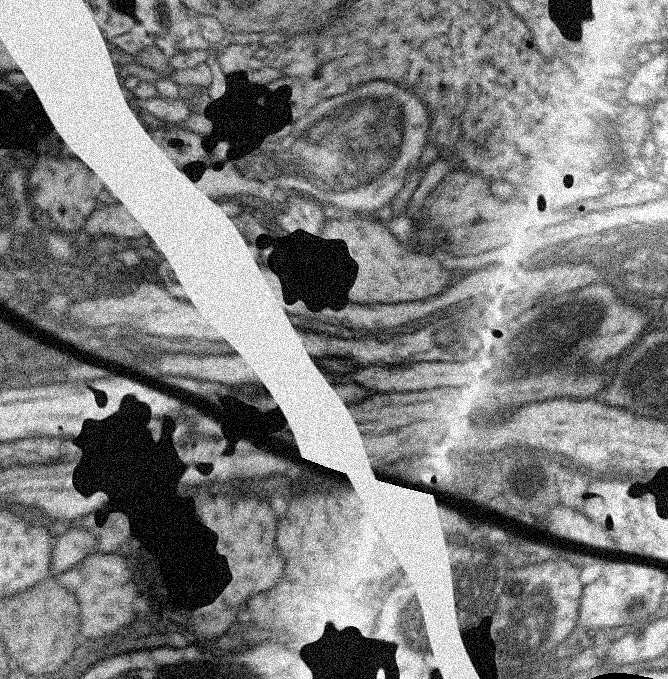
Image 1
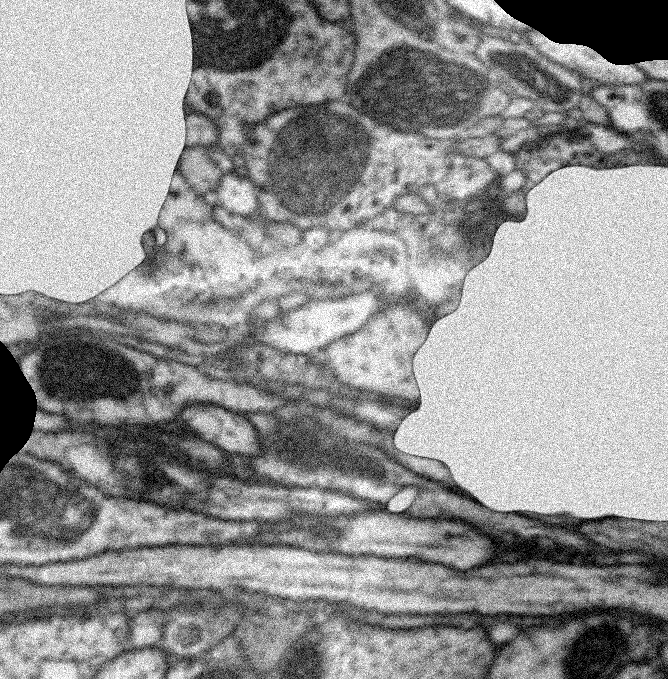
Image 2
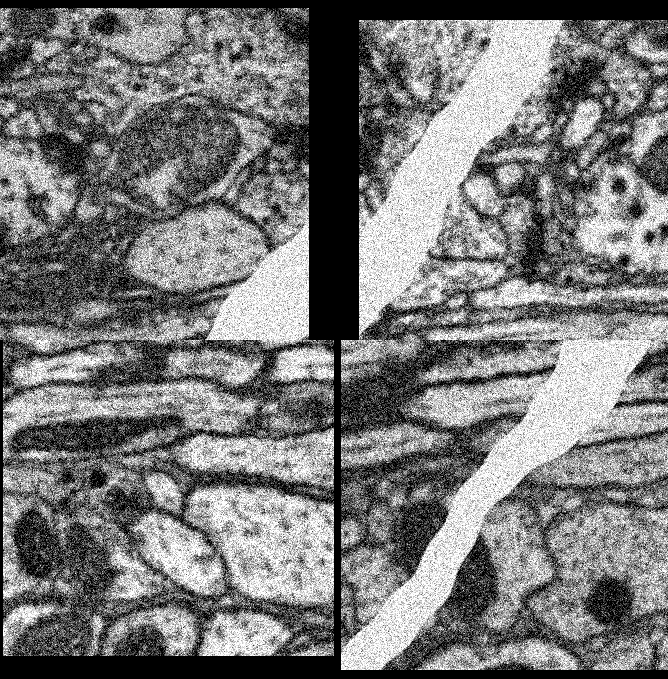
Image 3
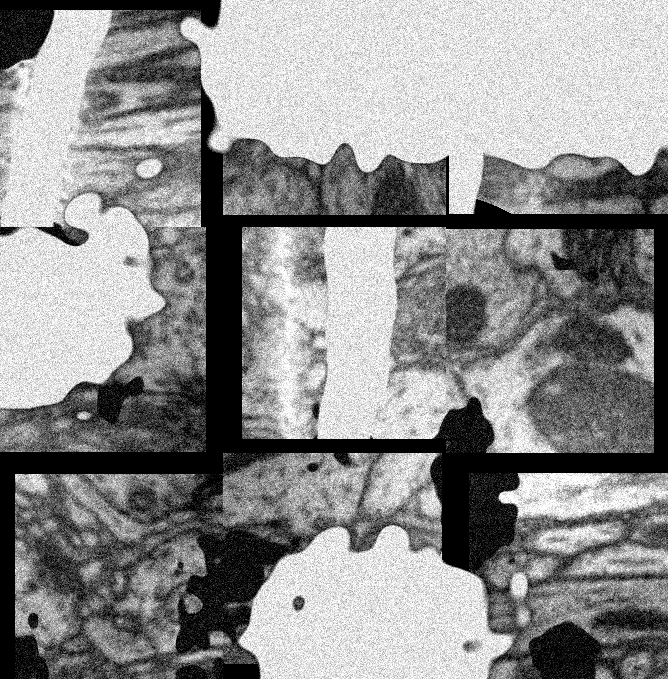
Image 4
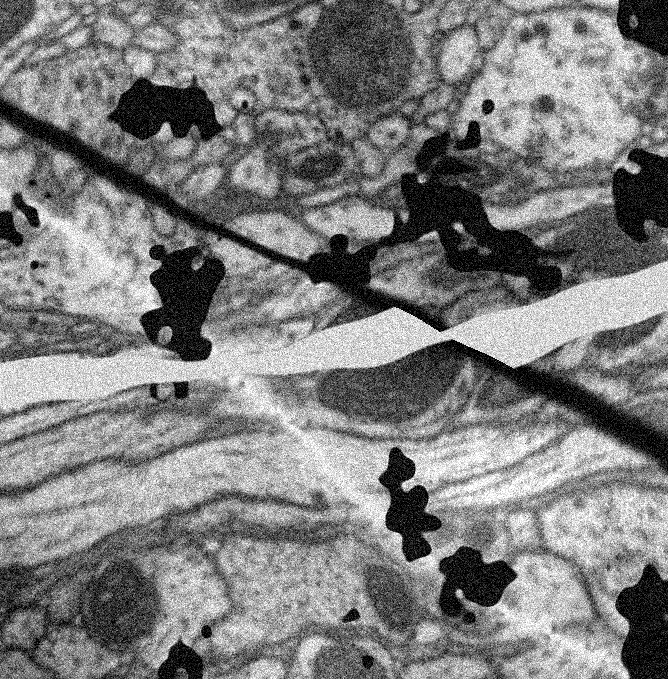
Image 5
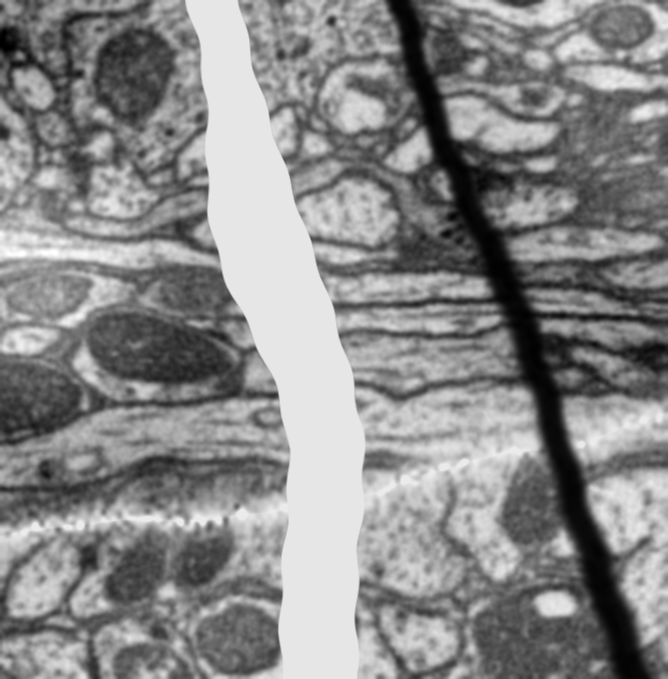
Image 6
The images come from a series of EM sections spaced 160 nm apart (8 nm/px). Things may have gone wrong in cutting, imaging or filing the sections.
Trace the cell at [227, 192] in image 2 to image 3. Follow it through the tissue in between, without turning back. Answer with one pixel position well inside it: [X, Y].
[588, 114]

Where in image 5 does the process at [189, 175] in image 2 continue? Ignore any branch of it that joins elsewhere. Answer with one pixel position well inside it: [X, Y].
[492, 25]

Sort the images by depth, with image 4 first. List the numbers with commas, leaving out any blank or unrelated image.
4, 3, 1, 6, 5, 2

